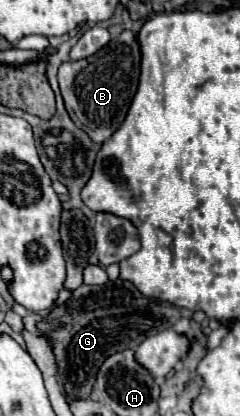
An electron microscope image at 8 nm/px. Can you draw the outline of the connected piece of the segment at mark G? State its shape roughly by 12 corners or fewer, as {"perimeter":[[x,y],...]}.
{"perimeter":[[131,281],[81,285],[37,323],[61,393],[183,311]]}

